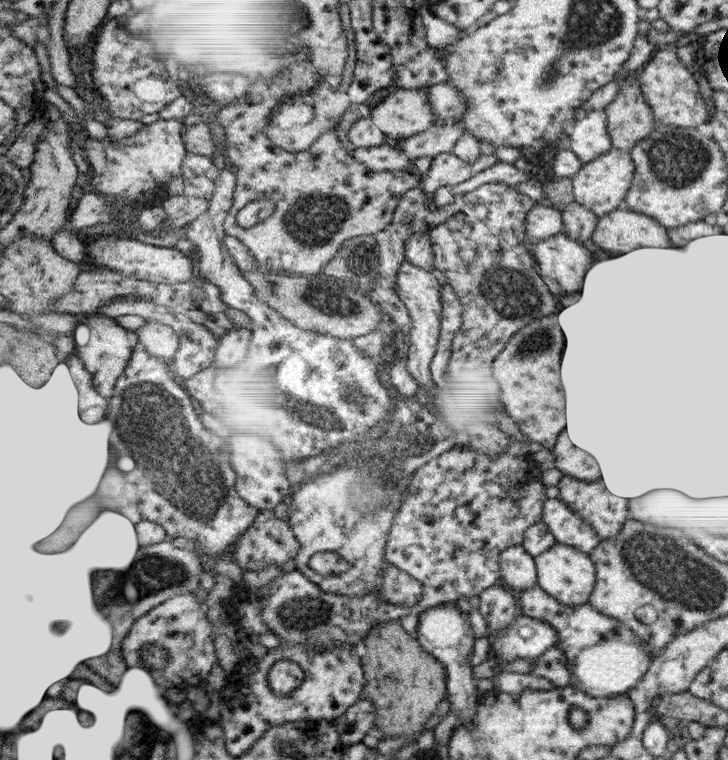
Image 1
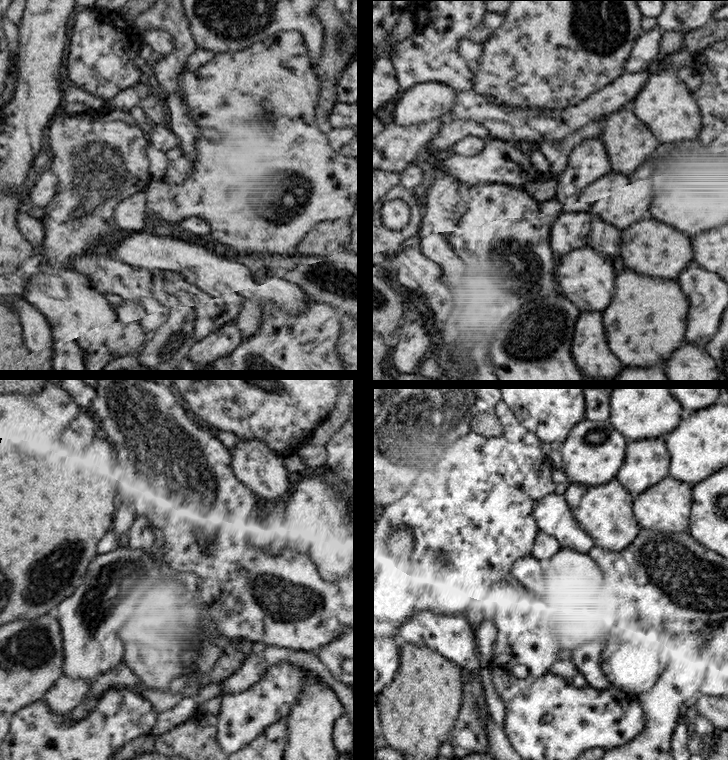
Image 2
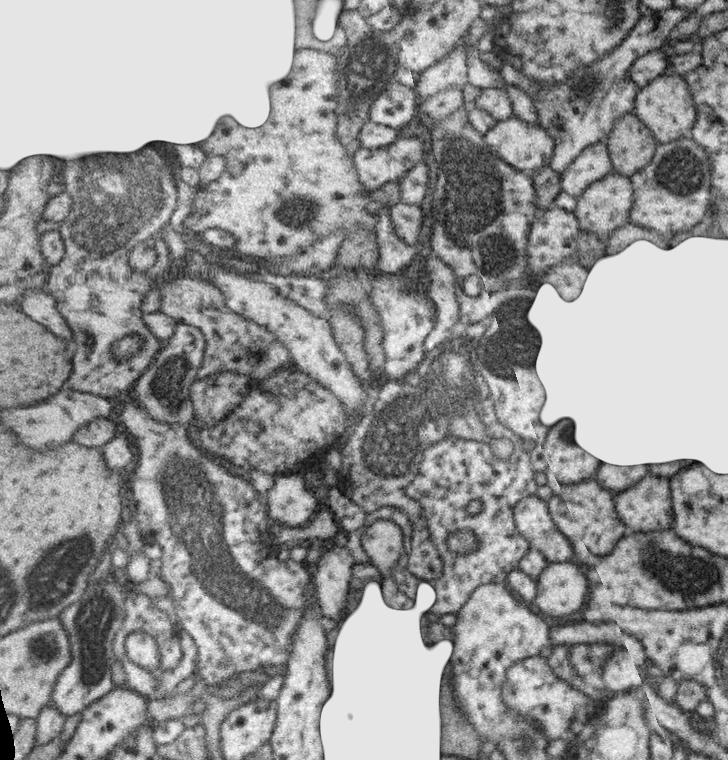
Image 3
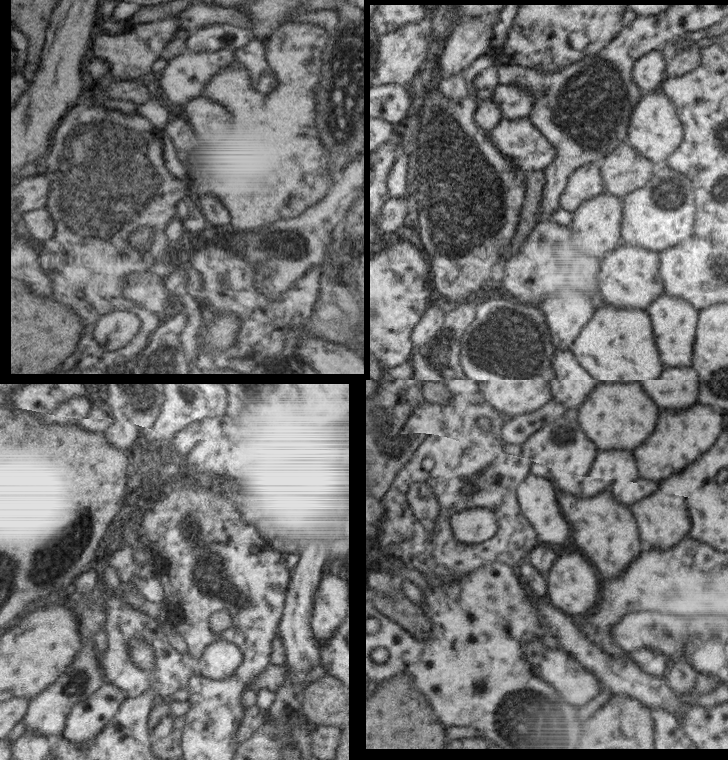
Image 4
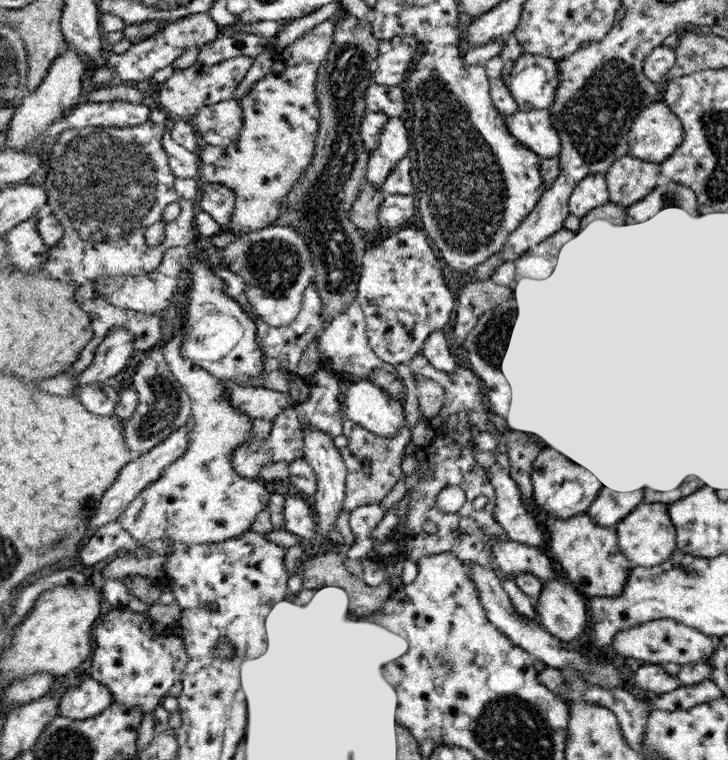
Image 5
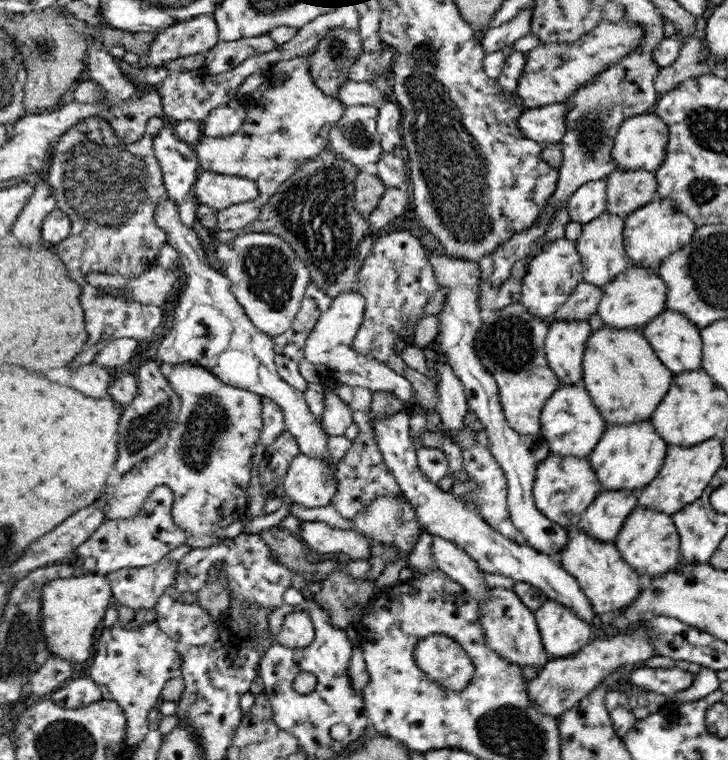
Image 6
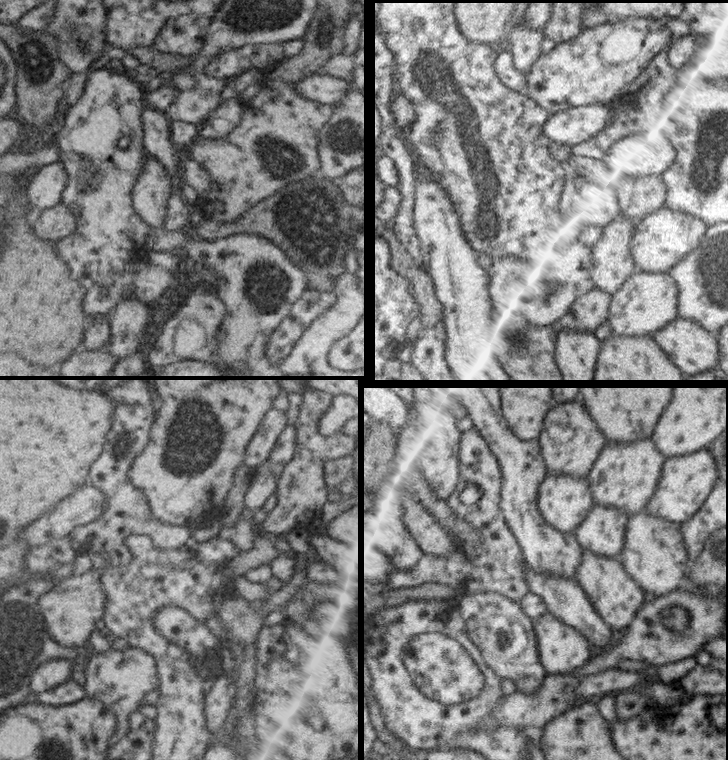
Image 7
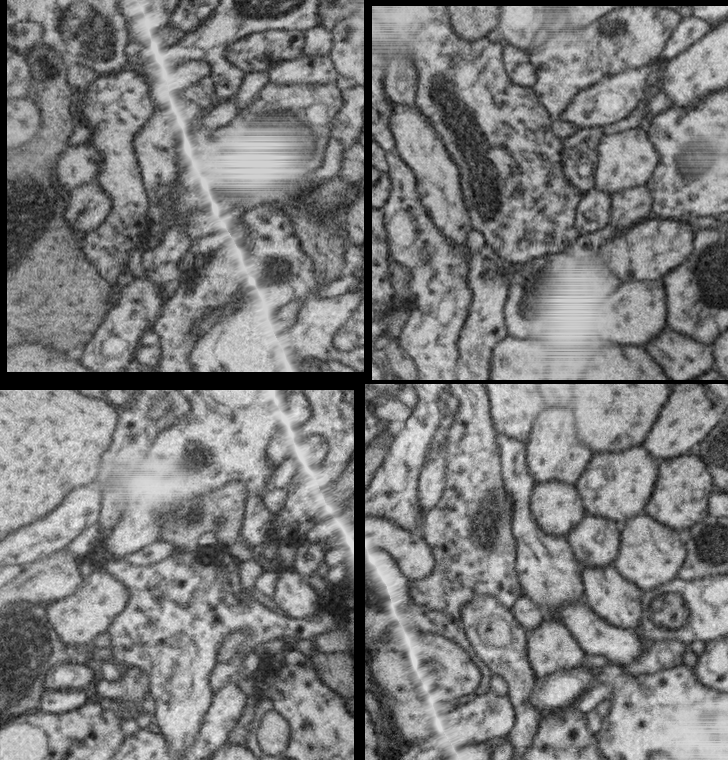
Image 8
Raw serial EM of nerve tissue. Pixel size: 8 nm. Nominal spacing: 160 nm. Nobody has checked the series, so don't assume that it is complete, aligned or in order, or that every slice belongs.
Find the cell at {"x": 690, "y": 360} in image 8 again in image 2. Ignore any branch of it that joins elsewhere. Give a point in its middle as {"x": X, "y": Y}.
{"x": 709, "y": 295}

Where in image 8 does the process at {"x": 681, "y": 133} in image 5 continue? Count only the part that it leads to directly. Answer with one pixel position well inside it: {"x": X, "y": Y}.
{"x": 627, "y": 159}

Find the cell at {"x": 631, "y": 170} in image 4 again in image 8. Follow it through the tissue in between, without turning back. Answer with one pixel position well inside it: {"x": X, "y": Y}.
{"x": 628, "y": 207}

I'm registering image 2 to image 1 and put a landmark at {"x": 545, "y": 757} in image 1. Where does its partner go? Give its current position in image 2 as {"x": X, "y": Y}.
{"x": 564, "y": 757}

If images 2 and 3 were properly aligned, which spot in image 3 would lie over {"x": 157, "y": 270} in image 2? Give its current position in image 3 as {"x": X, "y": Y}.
{"x": 184, "y": 289}

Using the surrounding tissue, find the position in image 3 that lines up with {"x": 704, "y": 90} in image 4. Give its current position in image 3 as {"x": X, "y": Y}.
{"x": 709, "y": 79}

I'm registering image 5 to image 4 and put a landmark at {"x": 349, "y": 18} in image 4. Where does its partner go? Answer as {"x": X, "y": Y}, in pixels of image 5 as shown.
{"x": 352, "y": 27}

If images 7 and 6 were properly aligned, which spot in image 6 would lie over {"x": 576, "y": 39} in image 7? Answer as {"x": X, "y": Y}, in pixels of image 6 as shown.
{"x": 569, "y": 30}

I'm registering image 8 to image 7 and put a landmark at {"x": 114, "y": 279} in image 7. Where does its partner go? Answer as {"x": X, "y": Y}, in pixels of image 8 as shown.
{"x": 128, "y": 276}

